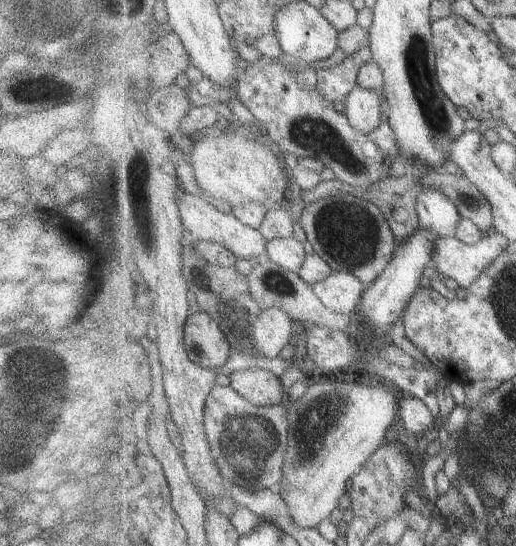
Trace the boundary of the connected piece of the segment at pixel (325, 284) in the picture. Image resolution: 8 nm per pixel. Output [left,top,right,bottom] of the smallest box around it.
[313,271,368,316]

